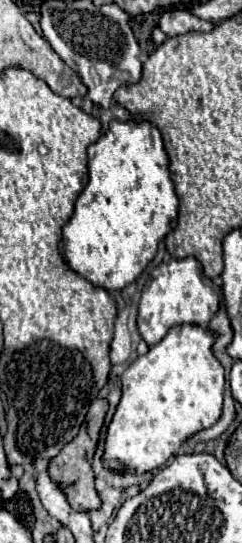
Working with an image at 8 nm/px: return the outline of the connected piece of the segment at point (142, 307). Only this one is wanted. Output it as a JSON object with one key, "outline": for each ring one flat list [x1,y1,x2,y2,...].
{"outline":[[195,257,173,259,151,271,151,277,143,287,143,295,139,301,137,327,145,343,155,345,165,337,165,333,173,325,191,323,191,325,207,327,211,317,217,313,219,305,221,305,221,289,215,287,205,277,199,261]]}

